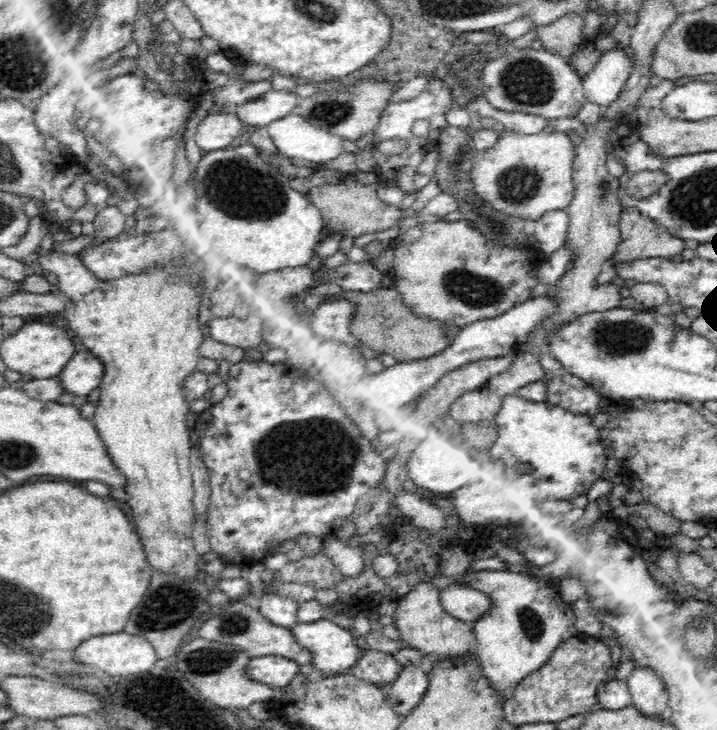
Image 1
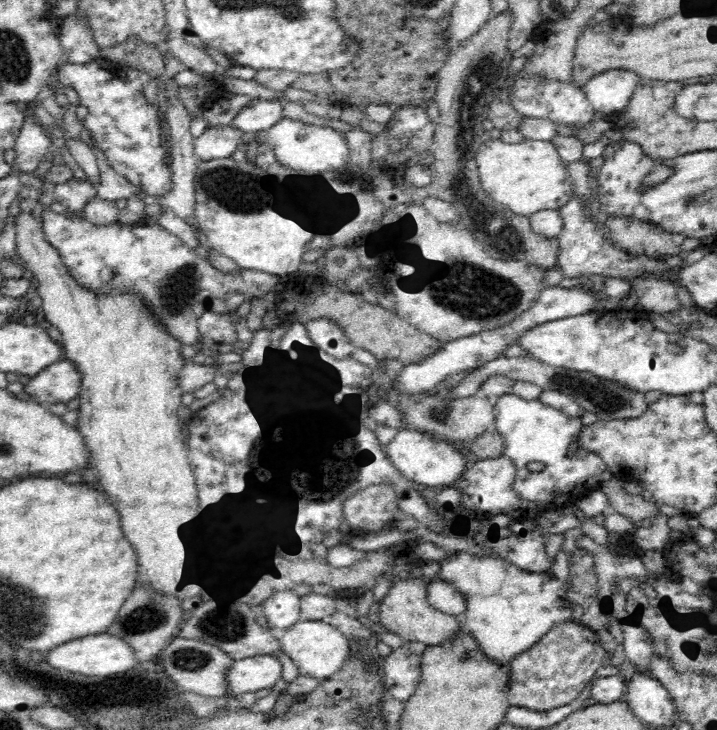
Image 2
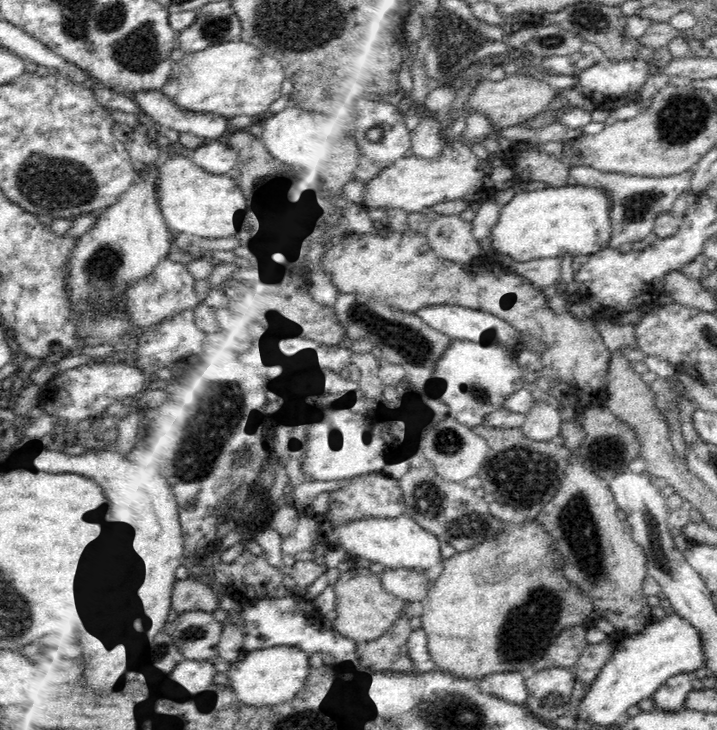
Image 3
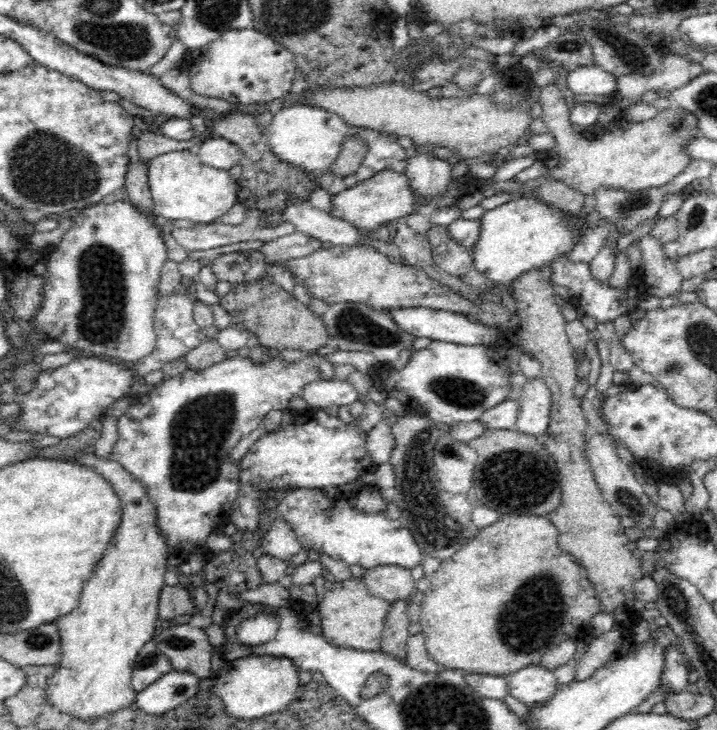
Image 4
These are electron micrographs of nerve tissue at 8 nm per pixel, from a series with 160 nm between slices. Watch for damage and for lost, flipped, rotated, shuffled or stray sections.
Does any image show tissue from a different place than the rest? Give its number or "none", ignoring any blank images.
none

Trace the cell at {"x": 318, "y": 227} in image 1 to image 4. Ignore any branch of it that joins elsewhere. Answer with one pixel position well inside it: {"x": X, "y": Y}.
{"x": 182, "y": 188}

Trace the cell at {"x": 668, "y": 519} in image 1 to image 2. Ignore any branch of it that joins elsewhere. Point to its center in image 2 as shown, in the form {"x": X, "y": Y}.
{"x": 634, "y": 507}

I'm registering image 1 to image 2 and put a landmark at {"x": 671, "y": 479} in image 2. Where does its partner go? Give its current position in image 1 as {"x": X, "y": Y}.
{"x": 665, "y": 478}

